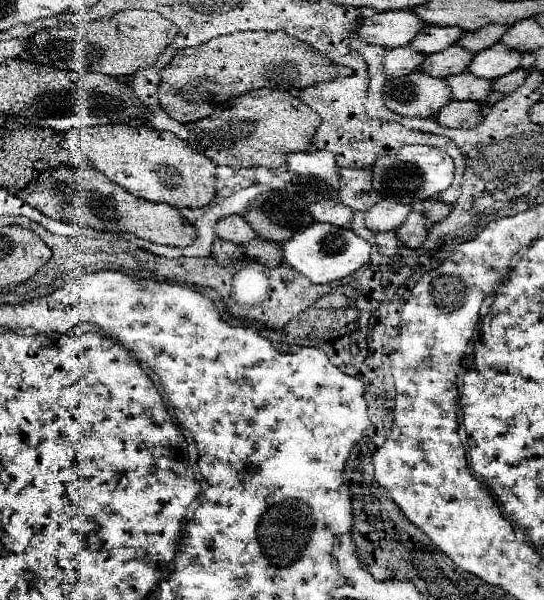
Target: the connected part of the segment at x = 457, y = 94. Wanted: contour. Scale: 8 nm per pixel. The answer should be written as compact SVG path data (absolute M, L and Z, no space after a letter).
M466 71L446 77L446 83L452 89L452 99L456 101L482 101L492 91L492 81L474 77Z

